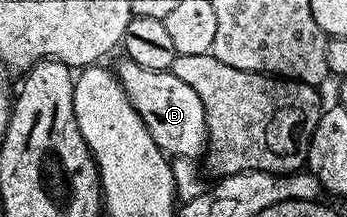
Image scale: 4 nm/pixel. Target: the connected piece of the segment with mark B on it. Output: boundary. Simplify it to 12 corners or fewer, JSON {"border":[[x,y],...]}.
{"border":[[113,67],[164,155],[207,145],[201,97],[170,71]]}

